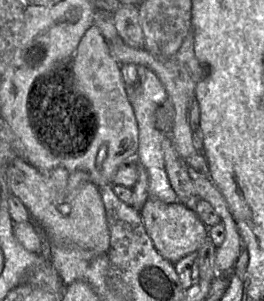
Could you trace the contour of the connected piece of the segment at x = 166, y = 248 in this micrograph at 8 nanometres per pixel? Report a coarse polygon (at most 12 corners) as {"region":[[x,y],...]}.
{"region":[[149,197],[141,210],[158,253],[173,265],[208,227],[183,203]]}

